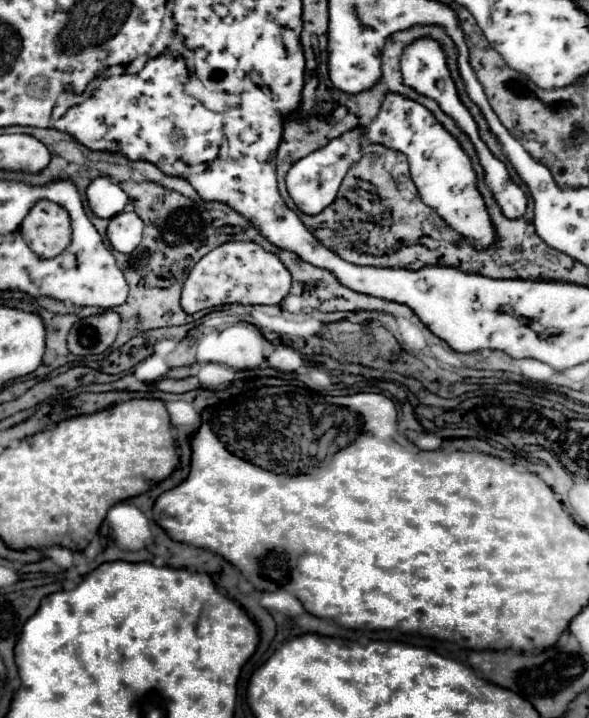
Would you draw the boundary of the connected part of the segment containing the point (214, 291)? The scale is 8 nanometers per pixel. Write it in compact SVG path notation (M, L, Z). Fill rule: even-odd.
M231 241L207 253L189 273L181 291L181 307L187 315L221 305L277 305L291 287L291 275L277 255L263 251L257 243Z

